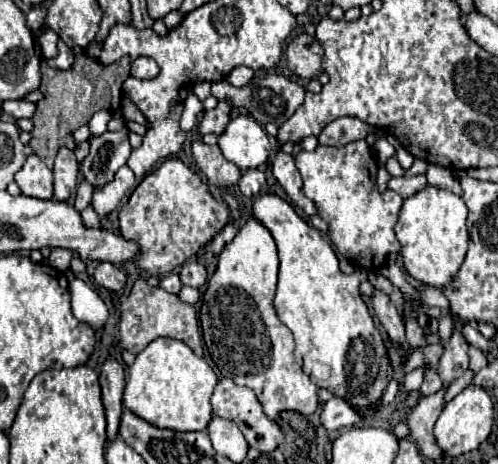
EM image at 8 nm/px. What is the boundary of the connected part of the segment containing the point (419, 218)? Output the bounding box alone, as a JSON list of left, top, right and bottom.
[395,186,469,288]

